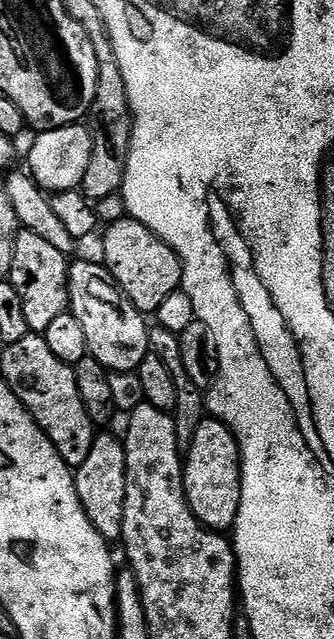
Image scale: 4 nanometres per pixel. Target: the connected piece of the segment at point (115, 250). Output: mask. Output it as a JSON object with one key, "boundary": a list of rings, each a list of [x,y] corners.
{"boundary":[[[130,215],[117,223],[106,226],[103,233],[103,257],[105,265],[120,292],[131,301],[133,307],[144,315],[154,315],[161,303],[183,283],[183,264],[179,257],[149,227],[135,221]]]}

